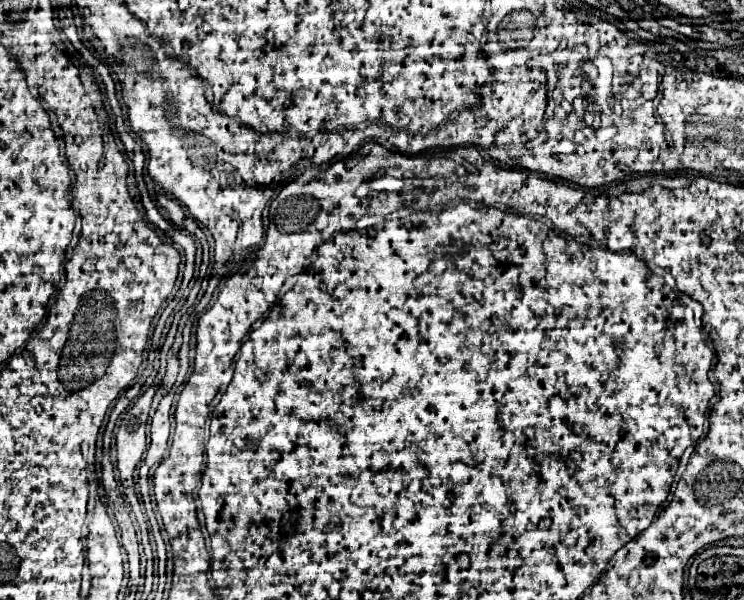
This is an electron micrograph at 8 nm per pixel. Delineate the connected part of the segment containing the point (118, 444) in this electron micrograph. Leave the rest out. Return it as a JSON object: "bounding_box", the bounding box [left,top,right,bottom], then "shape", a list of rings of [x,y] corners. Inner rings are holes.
{"bounding_box":[115,393,153,489],"shape":[[[151,393],[143,395],[121,415],[121,425],[115,437],[115,449],[117,449],[117,469],[125,489],[135,487],[133,475],[145,451],[145,425],[149,417],[151,399],[153,399]]]}

